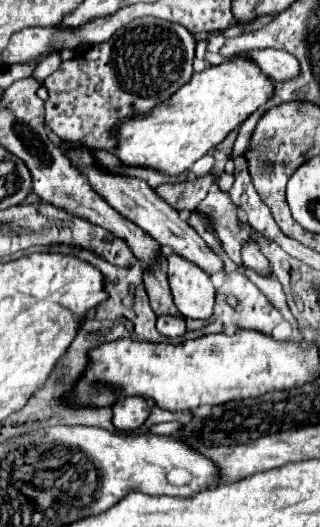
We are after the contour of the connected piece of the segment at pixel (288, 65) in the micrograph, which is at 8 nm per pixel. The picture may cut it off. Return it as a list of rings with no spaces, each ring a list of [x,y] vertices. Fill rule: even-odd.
[[[247,50],[243,52],[245,58],[255,60],[255,64],[261,68],[261,72],[265,72],[265,76],[283,82],[283,80],[291,80],[295,76],[299,76],[299,62],[289,56],[287,52],[281,50]]]

